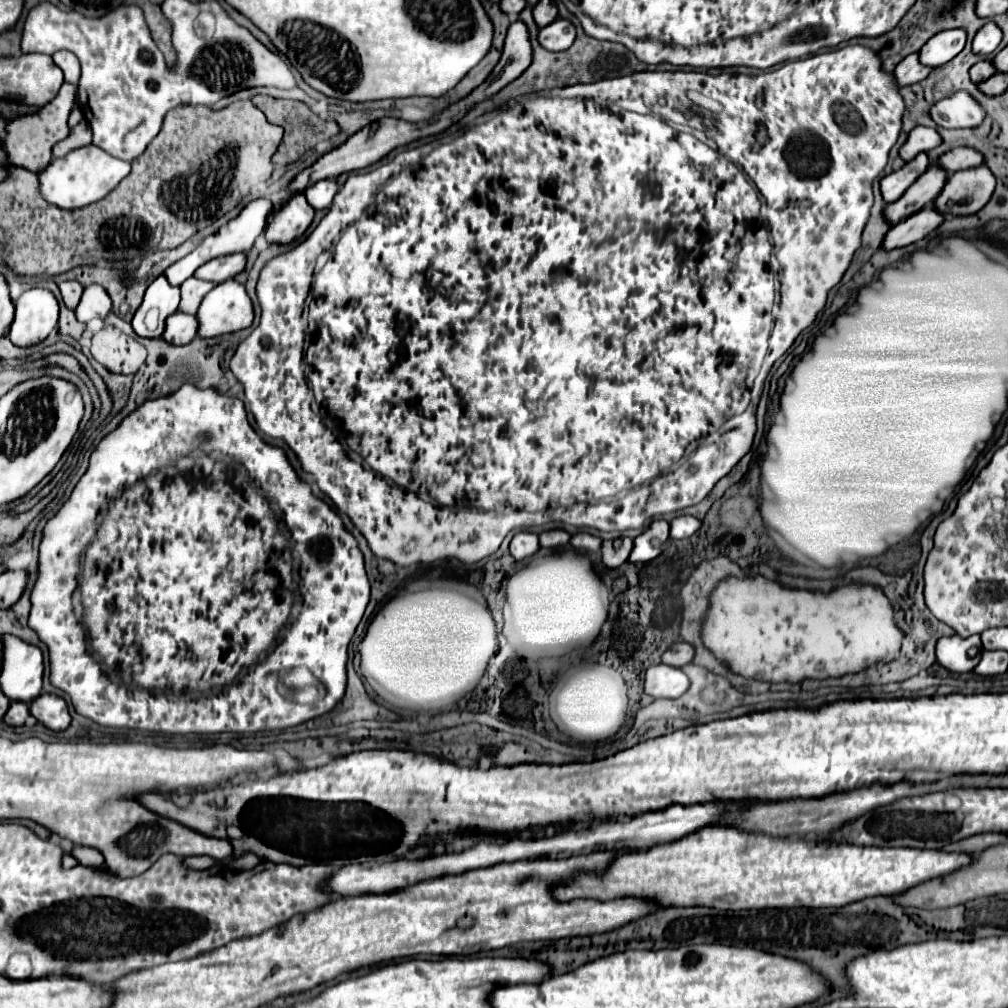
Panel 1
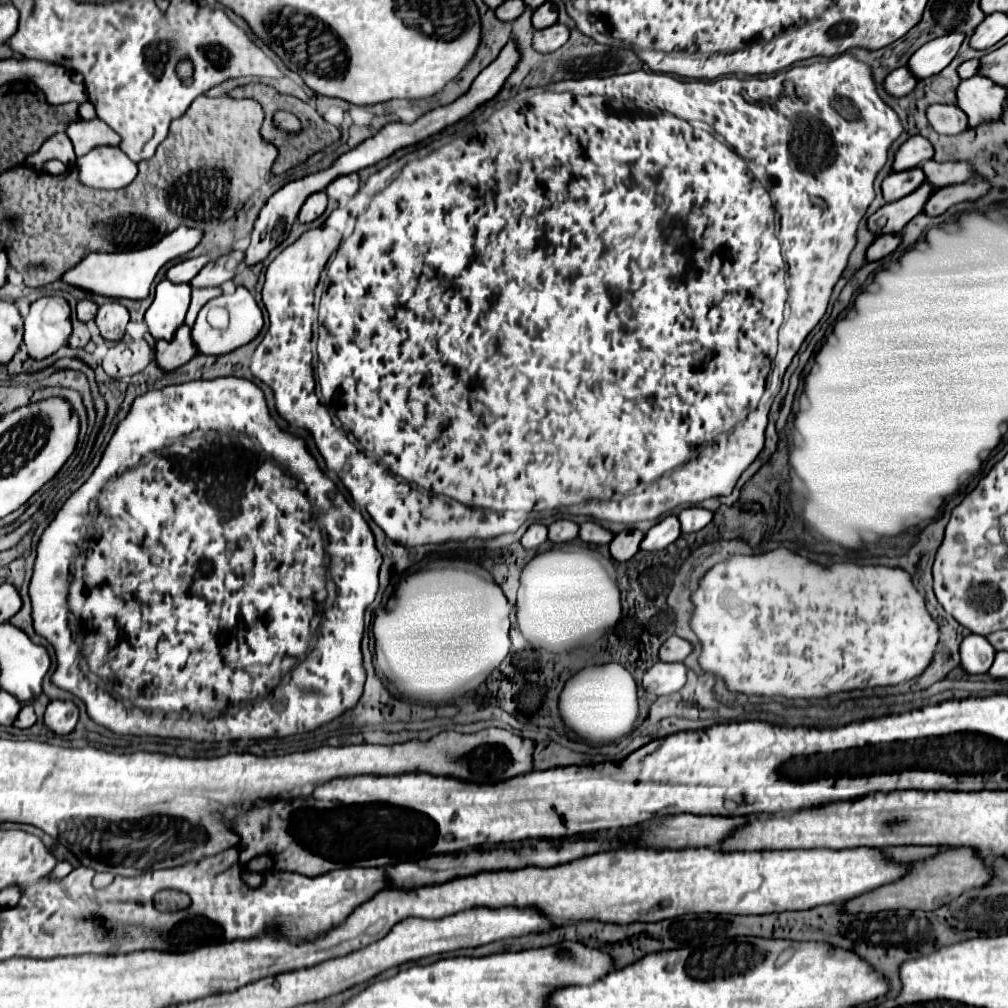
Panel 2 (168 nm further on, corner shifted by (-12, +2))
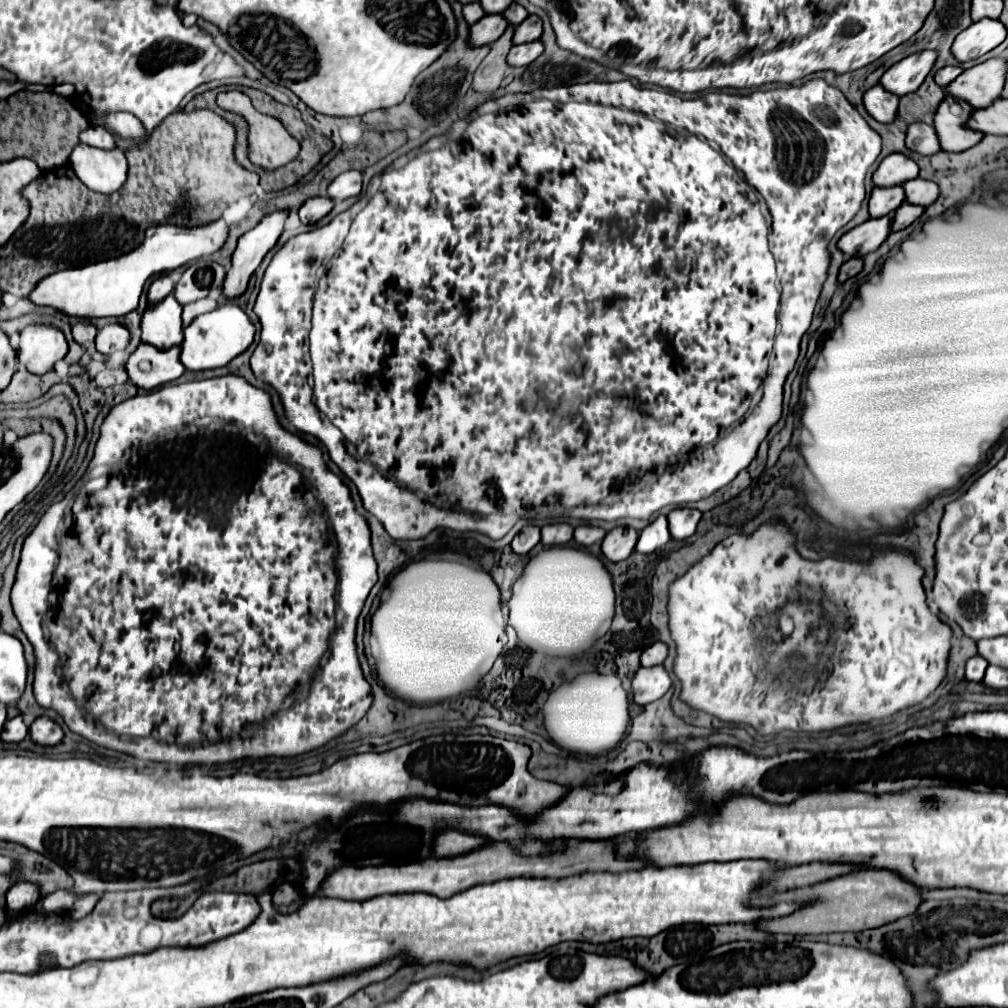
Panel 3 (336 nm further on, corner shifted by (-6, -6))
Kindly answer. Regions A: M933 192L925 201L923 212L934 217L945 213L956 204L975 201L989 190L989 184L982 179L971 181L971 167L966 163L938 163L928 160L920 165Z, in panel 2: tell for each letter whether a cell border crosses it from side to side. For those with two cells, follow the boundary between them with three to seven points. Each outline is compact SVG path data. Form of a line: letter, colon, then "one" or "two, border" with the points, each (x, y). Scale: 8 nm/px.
A: two, border (970, 181), (951, 186), (933, 189)

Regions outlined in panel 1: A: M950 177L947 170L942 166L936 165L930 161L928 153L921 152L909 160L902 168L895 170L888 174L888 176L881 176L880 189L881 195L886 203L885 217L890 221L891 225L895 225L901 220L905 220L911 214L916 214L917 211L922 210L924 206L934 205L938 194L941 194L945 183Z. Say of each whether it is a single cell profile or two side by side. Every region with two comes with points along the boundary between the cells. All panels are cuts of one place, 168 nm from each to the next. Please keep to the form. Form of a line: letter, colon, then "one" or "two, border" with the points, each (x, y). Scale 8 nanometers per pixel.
A: two, border (932, 163), (898, 200), (886, 204)

